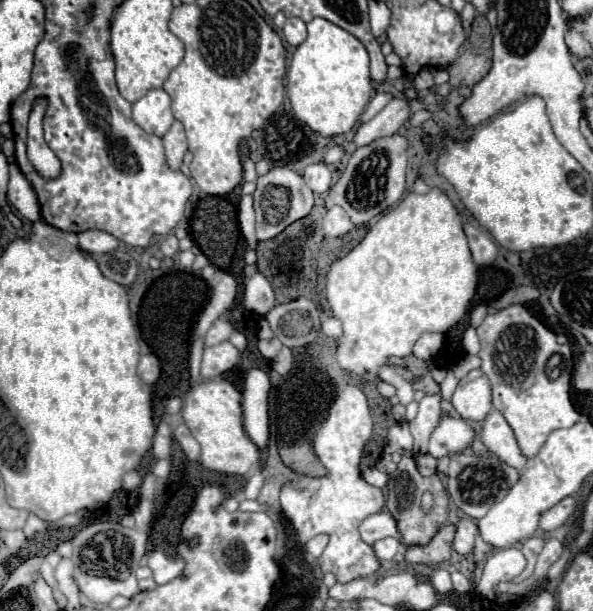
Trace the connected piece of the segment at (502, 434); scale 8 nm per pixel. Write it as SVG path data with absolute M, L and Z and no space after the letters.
M496 409L490 411L486 417L482 429L482 443L488 447L488 451L492 451L496 457L500 457L514 469L522 469L528 461L528 457L524 457L518 447L512 427L506 423L504 415Z

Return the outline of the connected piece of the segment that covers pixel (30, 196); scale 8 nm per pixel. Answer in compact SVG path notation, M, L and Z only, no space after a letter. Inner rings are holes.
M16 163L10 165L10 183L8 183L8 201L28 219L28 221L38 221L38 203L34 189L22 175L22 171L16 167Z

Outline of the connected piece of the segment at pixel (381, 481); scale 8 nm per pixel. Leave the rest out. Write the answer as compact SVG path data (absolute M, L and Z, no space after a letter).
M375 466L362 471L361 475L368 484L379 488L385 487L389 479L388 474L380 471Z

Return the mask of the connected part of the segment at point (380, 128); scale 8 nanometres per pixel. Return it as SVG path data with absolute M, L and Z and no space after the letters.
M392 99L372 121L358 127L354 135L356 147L372 143L382 135L394 135L404 121L410 117L410 101L408 99Z

